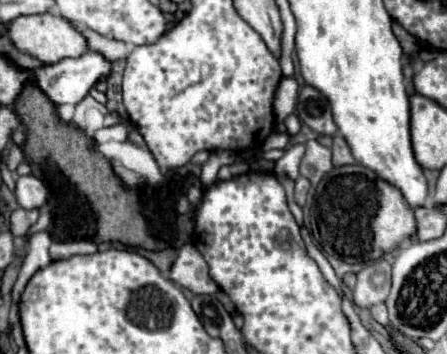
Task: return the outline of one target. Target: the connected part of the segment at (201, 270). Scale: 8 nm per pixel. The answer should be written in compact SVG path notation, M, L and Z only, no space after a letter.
M193 244L183 246L179 250L177 260L171 266L169 278L175 284L191 290L193 294L215 294L217 284L209 276L209 286L207 286L207 276L209 276L209 270L201 252Z

